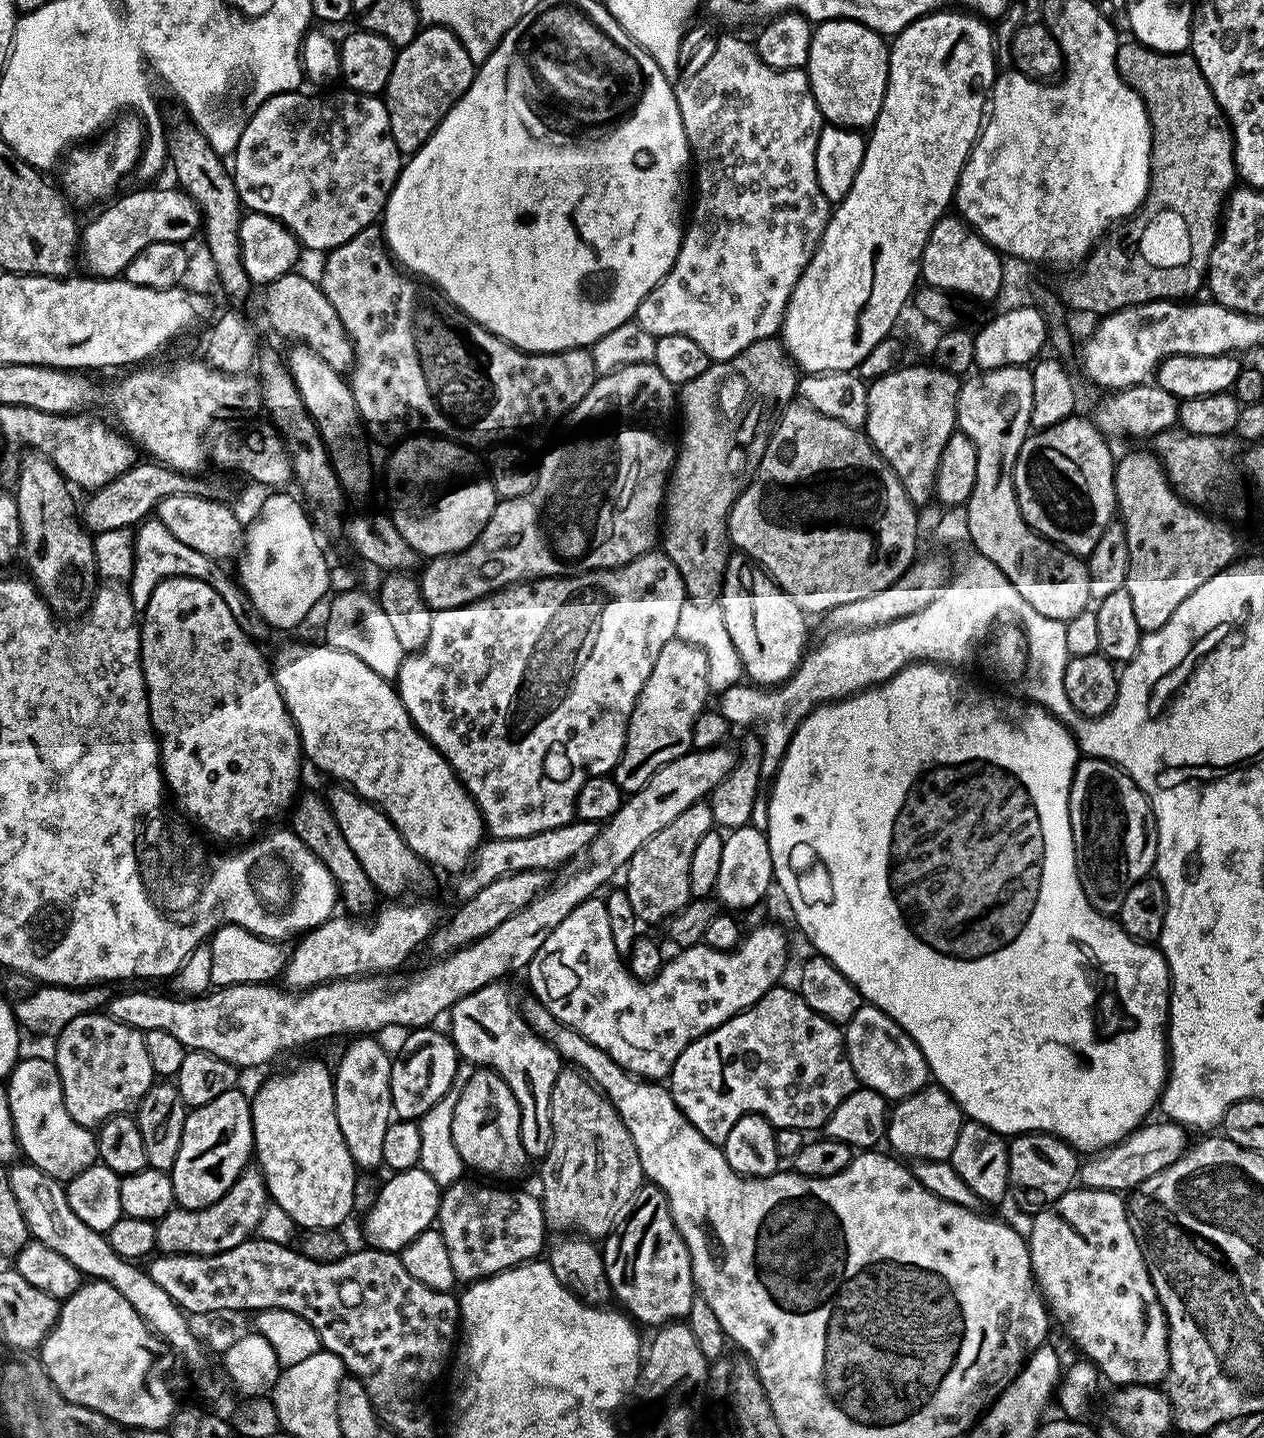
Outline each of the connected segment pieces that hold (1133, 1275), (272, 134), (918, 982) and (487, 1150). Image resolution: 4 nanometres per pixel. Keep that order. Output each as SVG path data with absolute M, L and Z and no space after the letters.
M1073 1186L1068 1189L1062 1198L1058 1198L1053 1204L1047 1204L1045 1208L1039 1209L1032 1220L1032 1229L1026 1232L1028 1242L1028 1253L1032 1263L1032 1272L1035 1274L1039 1287L1050 1305L1051 1311L1058 1319L1064 1323L1066 1331L1072 1335L1072 1340L1081 1348L1083 1355L1088 1360L1096 1364L1101 1377L1108 1380L1115 1386L1131 1386L1133 1384L1147 1384L1156 1386L1168 1375L1168 1363L1170 1354L1168 1353L1168 1323L1164 1317L1164 1311L1160 1305L1160 1300L1156 1296L1156 1291L1152 1285L1152 1279L1148 1273L1148 1267L1144 1261L1144 1255L1140 1249L1140 1243L1136 1241L1134 1230L1128 1221L1128 1206L1125 1197L1119 1192L1107 1192L1097 1188L1086 1188L1083 1186Z
M297 90L283 92L277 96L271 96L268 100L259 101L255 105L256 113L248 121L243 121L240 129L240 141L230 160L232 181L236 183L241 205L248 212L266 214L270 218L282 222L296 235L296 239L307 251L309 248L312 252L320 252L319 254L327 254L333 248L342 246L342 242L350 242L350 238L354 238L354 234L373 227L381 219L388 196L394 190L402 167L402 153L394 142L394 134L390 134L390 114L386 110L383 99L379 95L367 96L351 90L339 91L333 96L303 96L303 91Z
M917 662L917 663L915 663L915 664L907 664L907 666L905 666L905 667L904 667L904 668L903 668L903 669L902 669L902 670L901 670L901 672L899 672L899 673L898 673L898 674L894 674L894 678L890 678L890 679L889 679L889 680L888 680L888 681L887 681L887 682L885 682L885 683L884 683L884 684L877 684L877 685L876 685L876 687L875 687L875 688L870 688L870 689L867 689L867 690L865 690L865 691L863 691L863 692L857 692L857 693L855 693L855 694L853 694L853 695L851 695L851 696L845 696L845 697L844 697L844 699L842 699L842 700L833 700L833 701L832 701L832 703L830 703L830 704L821 704L821 705L820 705L820 707L819 707L819 708L815 708L815 709L814 709L814 711L812 711L812 713L811 713L811 714L809 714L809 716L808 716L808 717L806 717L806 718L805 718L805 719L804 719L804 720L803 720L803 721L802 721L802 723L800 723L800 725L799 725L799 726L798 726L798 730L797 730L797 731L796 731L796 733L795 733L795 734L794 734L794 738L793 738L793 739L792 739L792 741L791 741L791 742L790 742L790 746L789 746L789 747L788 747L788 749L787 749L787 750L786 750L786 754L785 754L785 755L784 755L784 757L783 757L783 758L781 758L781 759L780 759L780 769L778 769L778 771L776 771L776 774L775 774L775 777L774 777L774 779L773 779L773 780L772 780L772 781L771 781L771 784L770 784L770 787L772 787L772 797L770 797L770 798L768 798L768 797L767 797L767 800L766 800L766 803L767 803L767 805L768 805L768 810L769 810L769 828L768 828L768 831L767 831L767 833L766 833L766 835L767 835L767 838L768 838L768 845L769 845L769 846L770 846L770 858L771 858L771 859L772 859L772 874L773 874L773 877L774 877L774 880L775 880L775 883L776 883L776 884L777 884L777 885L778 885L778 888L779 888L779 884L780 884L780 888L781 888L781 890L782 890L782 891L784 891L784 896L785 896L785 898L786 898L786 899L788 899L788 904L789 904L789 906L790 906L790 907L792 907L792 912L793 912L793 914L794 914L794 915L796 915L796 924L797 924L797 926L798 926L798 927L800 927L800 928L801 928L801 930L802 930L802 931L804 931L804 936L805 936L805 938L806 938L806 939L808 939L808 940L809 940L809 942L810 942L810 943L812 943L812 944L813 944L813 946L814 946L814 947L816 947L816 948L813 948L813 949L815 949L815 951L816 951L816 952L817 952L817 953L819 953L819 955L821 955L821 956L824 956L824 957L825 957L825 958L827 958L827 959L828 959L828 960L829 960L829 961L830 961L830 962L834 962L834 966L838 966L838 970L842 970L842 974L846 974L846 978L850 978L850 982L851 982L851 983L852 983L852 984L853 984L853 985L854 985L854 987L855 987L855 988L856 988L856 989L858 989L858 990L859 990L859 991L860 991L860 994L861 994L861 997L863 997L863 999L864 999L864 1000L865 1000L865 1001L867 1001L867 1003L868 1003L868 1004L869 1004L869 1005L871 1005L871 1007L874 1007L874 1008L881 1008L881 1009L882 1009L882 1011L883 1011L883 1012L884 1012L884 1013L886 1013L886 1014L887 1014L887 1016L889 1016L889 1017L890 1017L890 1018L894 1018L894 1022L898 1022L898 1026L902 1026L902 1030L906 1030L906 1034L910 1034L910 1038L914 1038L914 1042L915 1042L915 1043L916 1043L916 1045L918 1045L918 1047L919 1047L919 1048L920 1048L920 1049L921 1049L921 1050L922 1050L922 1054L923 1054L923 1055L924 1055L924 1057L925 1057L925 1058L926 1058L926 1062L927 1062L927 1063L928 1063L928 1070L929 1070L929 1073L930 1073L930 1076L931 1076L931 1079L932 1079L932 1080L933 1080L933 1081L935 1081L935 1083L936 1083L936 1084L937 1084L937 1085L939 1085L939 1087L941 1087L941 1088L944 1088L944 1089L945 1089L945 1090L947 1090L947 1091L948 1091L948 1093L949 1093L949 1094L950 1094L950 1095L951 1095L951 1096L952 1096L952 1097L953 1097L953 1098L954 1098L954 1102L958 1102L958 1106L959 1106L959 1107L960 1107L960 1108L961 1108L961 1110L963 1110L963 1111L964 1111L964 1114L965 1114L965 1117L967 1117L967 1119L968 1119L968 1120L977 1120L977 1121L978 1121L978 1122L979 1122L979 1124L984 1124L984 1125L986 1125L986 1127L988 1127L988 1128L989 1128L989 1129L990 1129L990 1130L994 1130L994 1131L995 1131L995 1132L999 1132L999 1133L1000 1133L1000 1135L1001 1135L1001 1136L1003 1136L1003 1137L1005 1137L1005 1138L1011 1138L1011 1137L1013 1137L1013 1136L1015 1136L1015 1135L1017 1135L1017 1134L1023 1134L1023 1133L1025 1133L1025 1132L1047 1132L1047 1133L1048 1133L1048 1135L1050 1135L1050 1136L1057 1136L1057 1137L1058 1137L1058 1138L1059 1138L1059 1139L1060 1139L1060 1140L1064 1140L1064 1141L1065 1141L1065 1142L1067 1142L1067 1143L1068 1143L1068 1144L1069 1144L1069 1145L1070 1145L1070 1146L1071 1146L1071 1148L1074 1148L1074 1149L1076 1149L1076 1151L1077 1151L1077 1153L1080 1153L1080 1154L1091 1154L1091 1153L1093 1153L1093 1152L1100 1152L1100 1151L1101 1151L1101 1150L1102 1150L1102 1149L1104 1149L1104 1148L1112 1148L1112 1147L1113 1147L1113 1146L1114 1146L1114 1145L1116 1145L1116 1144L1117 1144L1117 1143L1118 1143L1118 1142L1122 1142L1122 1141L1123 1141L1123 1140L1124 1140L1124 1139L1125 1139L1125 1138L1127 1138L1127 1136L1128 1136L1128 1135L1130 1135L1130 1133L1132 1133L1132 1132L1134 1132L1134 1131L1136 1131L1136 1129L1137 1129L1137 1128L1139 1128L1139 1127L1141 1127L1141 1125L1143 1125L1143 1124L1144 1124L1144 1123L1145 1123L1145 1121L1147 1121L1147 1120L1148 1120L1148 1119L1149 1119L1149 1117L1151 1117L1151 1116L1148 1116L1148 1115L1150 1115L1150 1114L1151 1114L1151 1112L1152 1112L1152 1108L1153 1108L1153 1112L1154 1112L1154 1109L1155 1109L1155 1108L1156 1108L1156 1107L1157 1107L1157 1105L1159 1105L1159 1102L1160 1102L1160 1096L1161 1096L1161 1094L1163 1094L1163 1093L1164 1093L1164 1083L1166 1083L1166 1081L1168 1081L1168 1062L1169 1062L1169 1059L1170 1059L1170 1057L1169 1057L1169 1055L1168 1055L1168 994L1169 994L1169 991L1170 991L1170 989L1171 989L1171 986L1172 986L1172 976L1171 976L1171 975L1170 975L1170 973L1168 973L1168 963L1167 963L1167 962L1166 962L1166 958L1165 958L1165 957L1164 957L1164 953L1163 953L1163 952L1161 952L1161 951L1160 951L1160 949L1159 949L1159 947L1156 947L1156 946L1153 946L1153 945L1152 945L1152 944L1151 944L1151 943L1148 943L1148 942L1141 942L1141 941L1138 941L1138 940L1134 940L1134 939L1132 939L1132 936L1131 936L1131 935L1130 935L1130 934L1126 934L1126 930L1125 930L1125 929L1124 929L1124 928L1123 928L1123 926L1122 926L1122 925L1120 925L1120 924L1119 924L1119 922L1117 922L1117 921L1116 921L1116 920L1115 920L1115 919L1113 919L1113 917L1112 917L1112 916L1111 916L1111 915L1108 915L1108 914L1105 914L1105 913L1102 913L1102 912L1097 912L1097 910L1096 910L1096 907L1095 907L1095 906L1094 906L1094 905L1093 905L1093 904L1092 904L1092 903L1090 903L1090 902L1089 902L1089 900L1088 900L1088 899L1087 899L1087 898L1086 898L1086 894L1085 894L1085 893L1084 893L1084 891L1083 891L1083 890L1082 890L1082 886L1081 886L1081 885L1080 885L1080 875L1079 875L1079 874L1078 874L1078 870L1077 870L1077 869L1076 869L1076 862L1077 862L1077 858L1076 858L1076 847L1075 847L1075 846L1074 846L1074 838L1073 838L1073 837L1072 837L1072 831L1071 831L1071 830L1070 830L1070 814L1069 814L1069 813L1068 813L1068 795L1069 795L1069 794L1070 794L1070 786L1071 786L1071 785L1072 785L1072 775L1073 775L1073 774L1074 774L1074 770L1075 770L1075 769L1076 769L1076 766L1077 766L1077 763L1078 763L1078 749L1077 749L1077 747L1076 747L1076 740L1075 740L1075 739L1074 739L1074 738L1073 738L1073 736L1072 736L1072 734L1071 734L1071 732L1069 732L1069 730L1068 730L1068 727L1067 727L1067 726L1065 726L1065 724L1063 724L1063 723L1062 723L1062 721L1060 721L1060 720L1057 720L1057 719L1056 719L1056 717L1054 717L1054 716L1051 716L1051 714L1050 714L1050 713L1048 713L1048 711L1047 711L1047 710L1046 710L1046 709L1045 709L1045 708L1042 708L1042 707L1040 707L1040 705L1038 705L1038 704L1033 704L1033 703L1031 703L1031 702L1025 702L1025 701L1024 701L1024 700L1023 700L1023 699L1021 699L1021 700L1022 700L1022 701L1020 701L1020 700L1012 700L1012 701L1008 701L1008 700L1003 700L1003 698L1002 698L1002 697L1000 697L1000 696L991 696L991 694L990 694L990 693L988 693L988 692L983 692L983 690L982 690L982 689L980 689L980 688L979 688L979 686L978 686L978 685L976 685L976 684L971 684L971 682L970 682L970 681L968 681L968 680L967 680L967 678L966 678L966 677L964 677L964 676L959 676L959 674L958 674L958 673L956 673L956 672L959 672L959 671L956 671L956 670L953 670L953 669L952 669L952 668L951 668L951 667L948 667L948 666L945 666L945 665L943 665L943 664L929 664L929 663L927 663L927 662Z
M477 1067L476 1072L468 1081L463 1081L460 1097L458 1098L458 1106L454 1106L454 1146L458 1146L458 1154L462 1158L465 1169L471 1170L472 1168L476 1172L481 1172L481 1177L492 1178L488 1176L516 1176L524 1168L524 1163L529 1163L530 1157L524 1153L524 1147L522 1146L522 1138L520 1137L520 1111L518 1110L518 1102L514 1098L514 1094L510 1090L510 1086L506 1086L504 1079L498 1075L498 1073L493 1072L491 1068Z

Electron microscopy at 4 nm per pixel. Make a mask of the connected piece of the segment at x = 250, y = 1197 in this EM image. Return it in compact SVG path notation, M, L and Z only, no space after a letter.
M249 1166L237 1178L234 1186L226 1190L222 1198L218 1198L218 1202L205 1208L173 1206L164 1217L155 1221L156 1252L166 1256L209 1256L222 1250L234 1250L234 1246L238 1246L255 1233L269 1203L270 1197L268 1187L264 1184L264 1175L259 1167Z

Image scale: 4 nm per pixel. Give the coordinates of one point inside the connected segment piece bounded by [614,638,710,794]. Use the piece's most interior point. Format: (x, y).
(661, 726)

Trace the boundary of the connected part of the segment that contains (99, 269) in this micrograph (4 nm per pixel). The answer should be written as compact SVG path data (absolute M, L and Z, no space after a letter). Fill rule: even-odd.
M140 187L144 188L138 189L137 192L128 192L125 196L117 195L111 203L104 206L109 206L109 208L102 209L100 216L94 217L85 228L83 225L82 231L78 236L78 260L79 263L80 260L84 263L85 269L83 268L83 271L87 273L89 277L119 277L126 270L126 266L130 266L132 259L138 254L142 254L142 250L146 250L146 246L150 246L154 242L174 242L175 244L184 244L185 242L188 242L188 239L190 239L195 232L197 235L197 233L201 231L202 221L200 218L200 208L179 187Z

